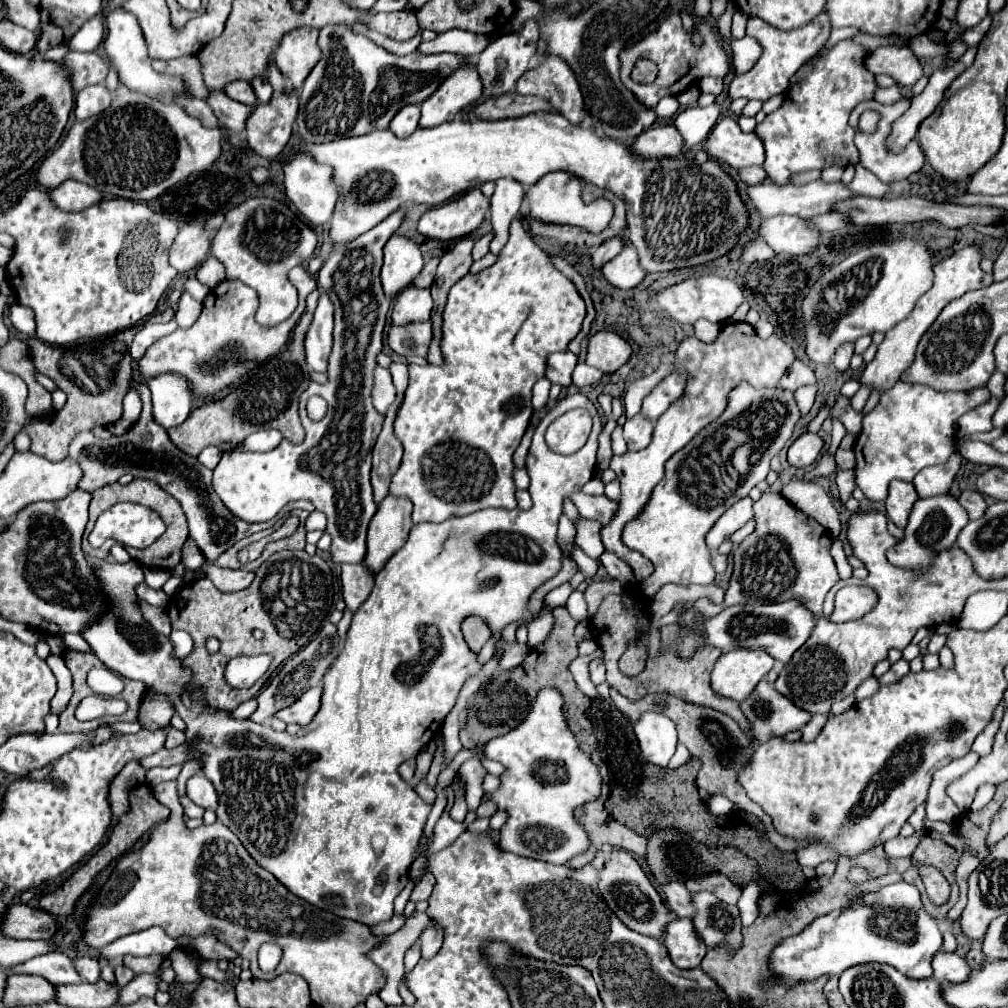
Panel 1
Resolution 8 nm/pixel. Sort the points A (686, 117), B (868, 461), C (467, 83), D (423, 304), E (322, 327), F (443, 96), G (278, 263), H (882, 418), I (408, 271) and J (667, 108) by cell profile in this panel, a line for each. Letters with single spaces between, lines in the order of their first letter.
A
B H
C F
D
E
G
I
J

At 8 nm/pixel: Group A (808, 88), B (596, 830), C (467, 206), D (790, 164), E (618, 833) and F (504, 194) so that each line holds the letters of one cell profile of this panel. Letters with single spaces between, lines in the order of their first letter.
A D
B E
C
F

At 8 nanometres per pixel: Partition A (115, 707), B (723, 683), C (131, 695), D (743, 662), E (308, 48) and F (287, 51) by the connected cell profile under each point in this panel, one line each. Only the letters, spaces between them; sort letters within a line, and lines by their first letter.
A
B D
C
E F

